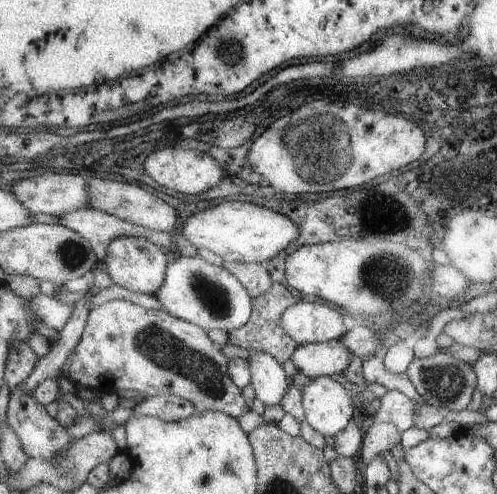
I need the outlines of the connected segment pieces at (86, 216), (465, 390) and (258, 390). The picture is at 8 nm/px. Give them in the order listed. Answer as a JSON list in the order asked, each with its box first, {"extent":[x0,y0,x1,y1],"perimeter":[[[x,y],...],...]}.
[{"extent":[57,206,173,262],"perimeter":[[[89,206],[61,214],[57,224],[77,232],[87,240],[95,253],[97,262],[104,260],[109,242],[123,236],[147,238],[149,242],[157,244],[163,250],[173,248],[171,233],[149,230]]]},{"extent":[405,350,476,412],"perimeter":[[[440,350],[433,356],[422,359],[414,358],[407,366],[405,374],[426,406],[444,408],[453,412],[466,409],[476,387],[472,365],[461,362],[453,358],[451,354]]]},{"extent":[247,351,290,411],"perimeter":[[[249,351],[247,362],[250,366],[250,384],[255,398],[263,402],[269,411],[271,406],[279,404],[283,392],[290,387],[288,376],[285,376],[283,365],[270,354]]]}]

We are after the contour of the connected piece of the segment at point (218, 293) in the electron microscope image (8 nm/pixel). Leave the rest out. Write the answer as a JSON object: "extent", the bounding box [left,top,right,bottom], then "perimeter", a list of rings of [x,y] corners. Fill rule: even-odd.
{"extent":[153,255,252,333],"perimeter":[[[199,255],[174,257],[165,267],[163,284],[153,292],[153,298],[159,300],[161,310],[198,326],[206,333],[213,328],[228,333],[249,320],[252,298],[233,274],[203,260]]]}

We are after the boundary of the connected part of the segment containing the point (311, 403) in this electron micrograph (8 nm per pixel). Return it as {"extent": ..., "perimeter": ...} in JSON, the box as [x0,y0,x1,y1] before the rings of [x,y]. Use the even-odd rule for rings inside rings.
{"extent":[301,376,352,437],"perimeter":[[[331,376],[309,380],[301,388],[305,422],[322,437],[334,436],[352,418],[351,394]]]}

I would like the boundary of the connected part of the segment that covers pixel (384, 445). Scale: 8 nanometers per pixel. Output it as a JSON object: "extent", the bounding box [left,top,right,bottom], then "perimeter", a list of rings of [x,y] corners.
{"extent":[359,422,400,466],"perimeter":[[[391,422],[372,424],[361,441],[359,458],[364,466],[367,466],[375,456],[382,454],[384,450],[390,450],[399,442],[400,432]]]}

